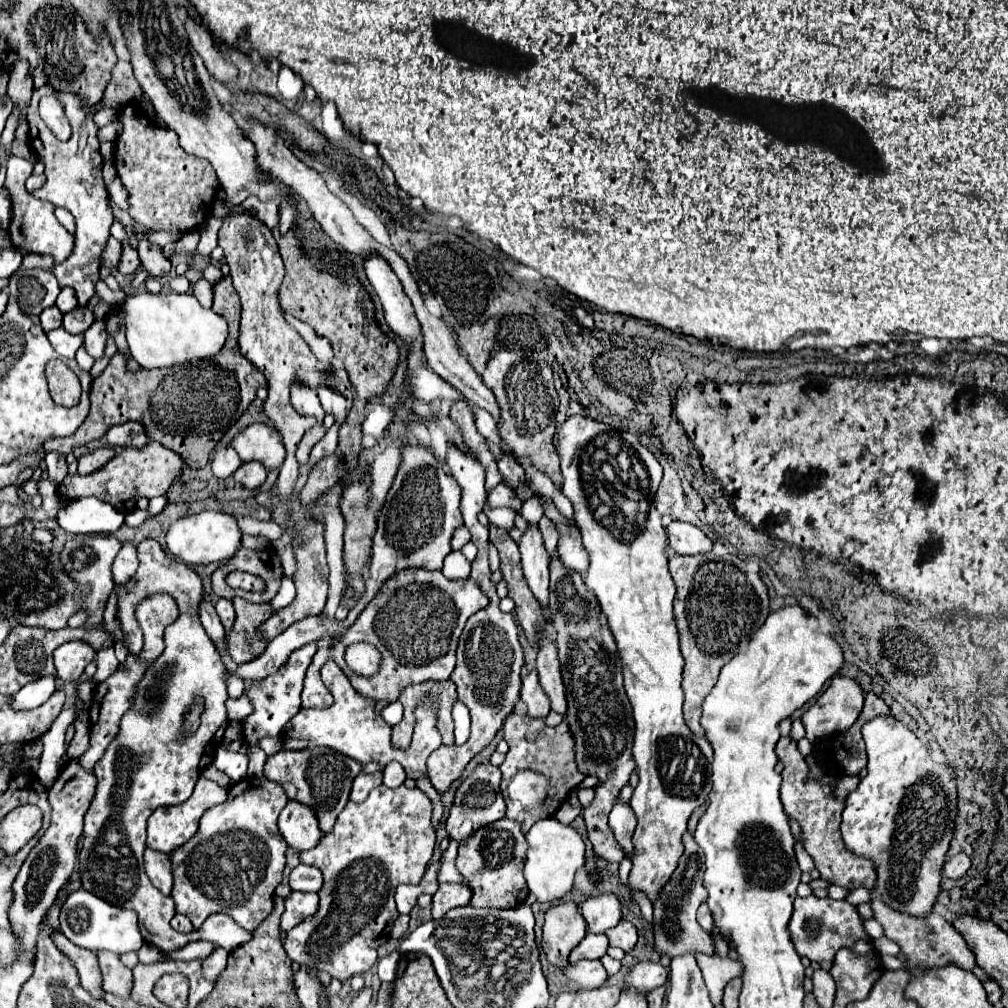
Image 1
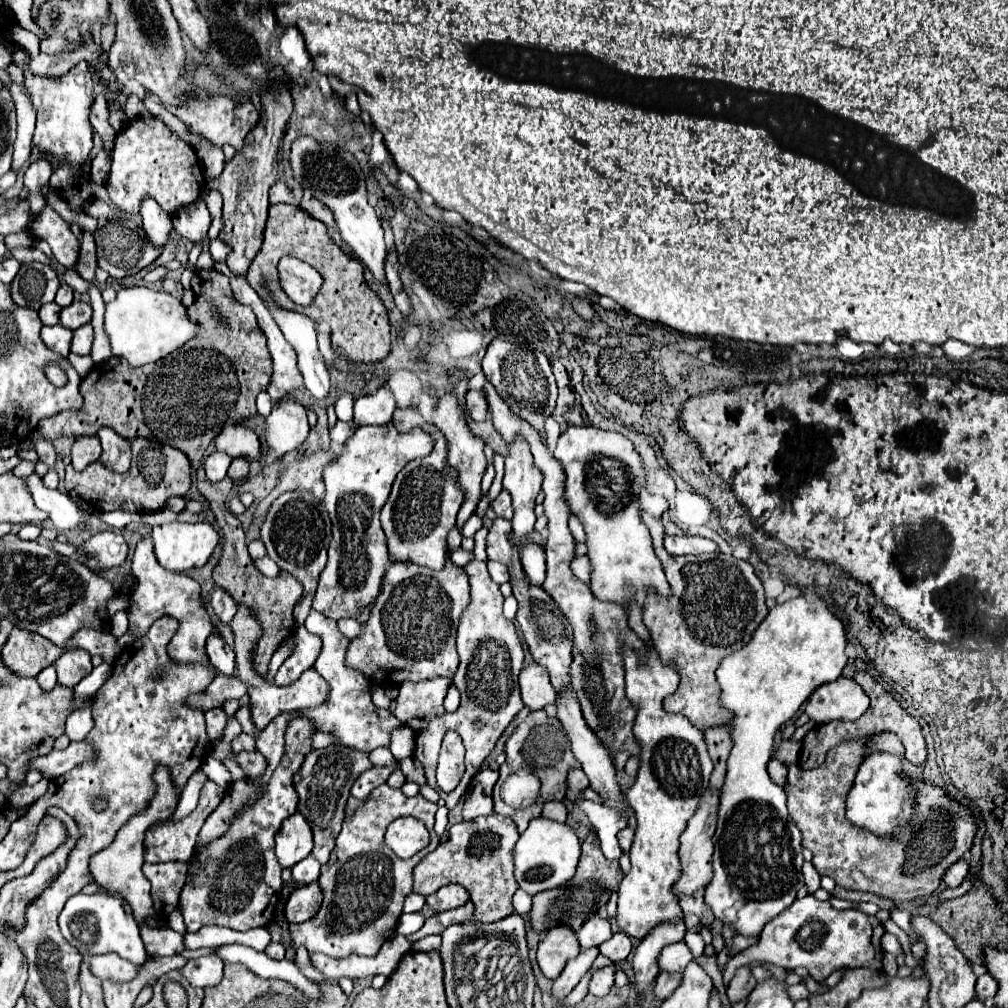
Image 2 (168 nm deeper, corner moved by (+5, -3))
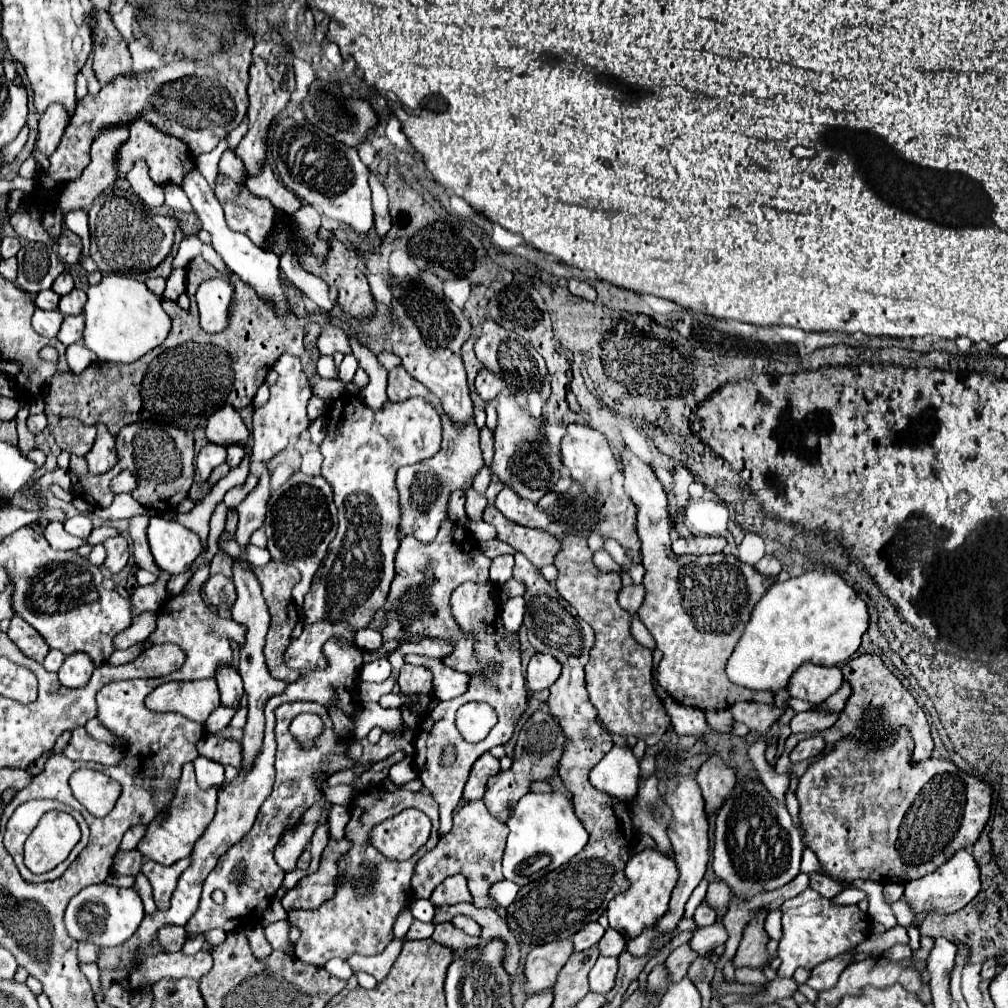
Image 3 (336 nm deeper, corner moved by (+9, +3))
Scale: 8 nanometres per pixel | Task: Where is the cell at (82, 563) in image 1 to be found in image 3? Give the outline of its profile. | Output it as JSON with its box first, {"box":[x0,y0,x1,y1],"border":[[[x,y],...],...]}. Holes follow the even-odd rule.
{"box":[104,535,128,573],"border":[[[116,535],[116,537],[108,537],[104,543],[106,547],[106,569],[110,573],[120,573],[124,569],[124,565],[128,563],[128,543],[122,535]]]}

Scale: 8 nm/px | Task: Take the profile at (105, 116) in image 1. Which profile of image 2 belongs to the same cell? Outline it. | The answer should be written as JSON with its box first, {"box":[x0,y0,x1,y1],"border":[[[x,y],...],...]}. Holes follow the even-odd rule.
{"box":[89,94,117,151],"border":[[[103,94],[95,95],[89,119],[94,130],[100,135],[105,149],[111,151],[117,134],[108,123],[108,105]]]}

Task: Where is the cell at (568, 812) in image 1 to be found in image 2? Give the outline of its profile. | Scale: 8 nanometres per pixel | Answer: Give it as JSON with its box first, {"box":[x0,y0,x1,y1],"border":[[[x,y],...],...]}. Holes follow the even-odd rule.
{"box":[542,801,568,823],"border":[[[546,801],[546,803],[544,803],[542,817],[564,823],[564,821],[566,821],[566,813],[568,813],[568,809],[566,809],[564,801]]]}

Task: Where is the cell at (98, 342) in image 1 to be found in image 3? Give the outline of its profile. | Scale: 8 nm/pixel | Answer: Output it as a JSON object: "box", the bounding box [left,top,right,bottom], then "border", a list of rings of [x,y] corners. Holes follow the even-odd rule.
{"box":[58,315,84,347],"border":[[[84,315],[64,317],[64,323],[58,331],[58,341],[68,347],[68,345],[78,343],[82,339],[84,339]]]}

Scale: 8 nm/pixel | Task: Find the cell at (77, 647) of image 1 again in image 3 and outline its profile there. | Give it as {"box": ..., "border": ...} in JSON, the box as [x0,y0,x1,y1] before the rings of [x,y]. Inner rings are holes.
{"box":[58,653,94,687],"border":[[[72,653],[64,659],[60,671],[58,671],[58,679],[64,687],[82,687],[84,683],[88,683],[90,675],[94,671],[94,663],[90,659],[90,655],[86,653]]]}

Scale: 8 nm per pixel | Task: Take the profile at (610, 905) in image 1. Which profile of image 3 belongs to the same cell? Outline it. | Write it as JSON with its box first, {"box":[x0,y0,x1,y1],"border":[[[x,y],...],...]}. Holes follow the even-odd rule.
{"box":[572,921,604,951],"border":[[[594,921],[594,923],[588,923],[588,925],[584,925],[584,927],[572,937],[574,949],[576,949],[576,951],[584,951],[584,949],[596,945],[596,943],[602,939],[602,935],[604,935],[604,927],[602,927],[600,923],[596,923],[596,921]]]}

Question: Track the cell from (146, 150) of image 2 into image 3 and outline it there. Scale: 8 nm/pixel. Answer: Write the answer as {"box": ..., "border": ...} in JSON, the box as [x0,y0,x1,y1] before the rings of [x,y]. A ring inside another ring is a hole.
{"box":[114,115,196,185],"border":[[[140,115],[130,123],[130,137],[122,143],[122,147],[118,149],[116,157],[114,157],[114,169],[116,169],[116,179],[124,179],[126,173],[134,167],[136,161],[144,159],[150,171],[150,177],[154,183],[158,185],[168,185],[168,183],[176,183],[180,185],[184,175],[188,175],[196,163],[194,157],[190,155],[186,143],[182,143],[180,139],[162,133],[158,127],[154,127],[152,123],[146,123]]]}

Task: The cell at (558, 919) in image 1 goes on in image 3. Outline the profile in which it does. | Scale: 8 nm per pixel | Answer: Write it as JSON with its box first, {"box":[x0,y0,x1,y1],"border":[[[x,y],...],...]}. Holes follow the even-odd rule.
{"box":[524,939,574,995],"border":[[[556,939],[550,943],[536,945],[526,957],[524,991],[532,995],[536,991],[552,987],[556,983],[558,971],[566,965],[572,953],[574,945],[570,939]]]}

